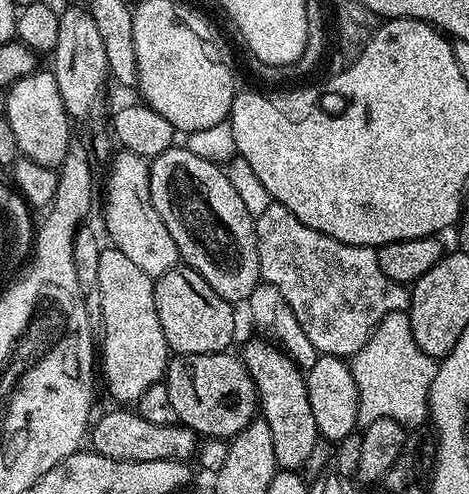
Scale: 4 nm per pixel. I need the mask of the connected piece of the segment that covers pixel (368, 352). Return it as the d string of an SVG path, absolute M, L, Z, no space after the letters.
M408 311L392 312L377 323L377 329L371 334L369 341L351 357L351 367L358 387L358 416L362 425L375 422L379 418L391 418L399 422L406 430L413 430L416 424L429 420L429 391L435 382L438 361L434 357L423 354L415 342L415 334L411 334L411 322Z

